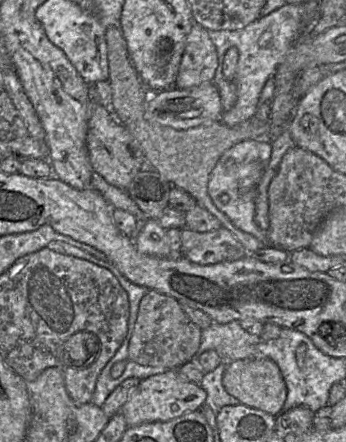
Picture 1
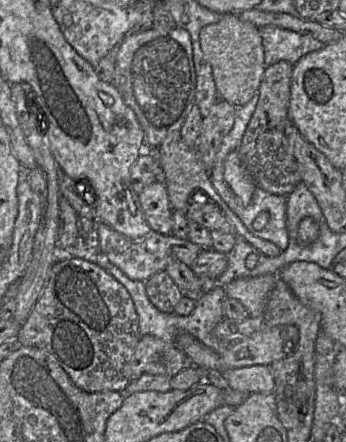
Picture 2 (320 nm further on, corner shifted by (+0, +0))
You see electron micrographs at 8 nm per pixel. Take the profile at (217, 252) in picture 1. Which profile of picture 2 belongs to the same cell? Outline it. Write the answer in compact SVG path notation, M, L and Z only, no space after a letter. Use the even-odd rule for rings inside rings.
M100 222L97 224L97 239L100 251L112 264L117 266L128 278L144 282L155 273L166 270L172 259L191 266L204 250L188 239L180 239L173 234L164 235L154 231L141 239L134 240Z

